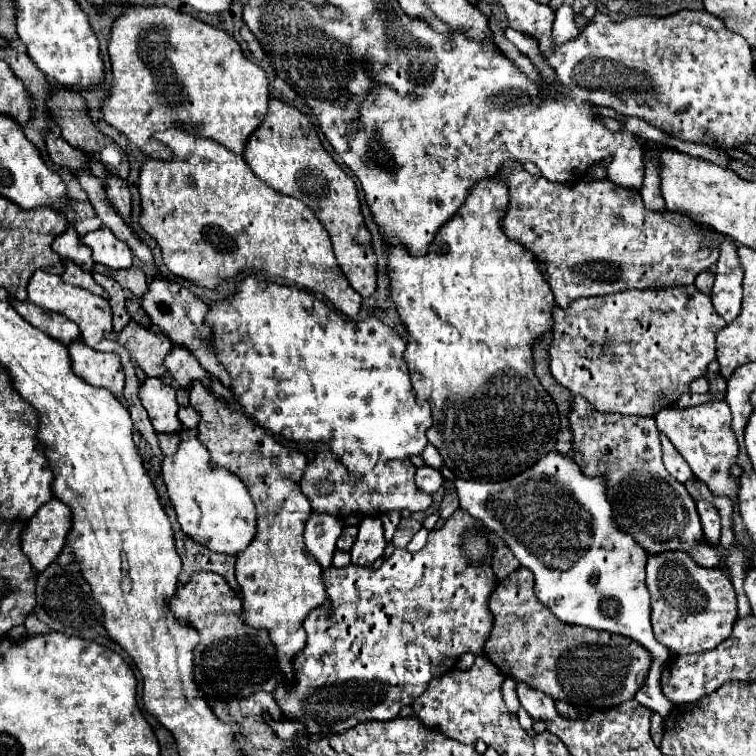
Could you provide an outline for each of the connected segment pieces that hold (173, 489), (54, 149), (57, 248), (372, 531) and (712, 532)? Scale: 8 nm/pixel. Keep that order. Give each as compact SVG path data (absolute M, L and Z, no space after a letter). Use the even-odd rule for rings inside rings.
M197 437L181 441L179 451L163 459L163 479L169 499L175 507L181 529L191 539L199 541L207 549L225 555L237 555L249 547L257 531L257 513L253 499L237 475L223 467L211 467L205 459L205 447Z
M45 135L45 145L47 145L51 161L61 167L81 169L89 165L89 159L85 157L85 153L65 143L65 139L61 139L59 135Z
M73 223L67 227L65 233L61 233L57 237L57 241L53 243L53 251L59 253L63 259L69 259L73 263L77 263L81 269L85 271L91 271L93 269L93 259L91 259L91 251L81 245L81 239L79 239L79 233L75 231Z
M363 517L359 523L359 535L357 541L351 547L351 563L355 565L371 565L375 559L379 559L385 551L385 537L383 537L383 525L379 517Z
M697 501L697 511L705 533L704 539L709 539L709 543L717 543L719 541L719 533L721 533L721 517L719 511L715 509L715 505L711 501Z

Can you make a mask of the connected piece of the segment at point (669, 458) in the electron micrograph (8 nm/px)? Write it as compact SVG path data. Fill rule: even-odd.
M661 435L661 445L663 445L663 463L665 463L665 469L681 483L689 481L693 477L691 473L691 467L685 463L685 459L681 459L681 455L675 451L673 443Z

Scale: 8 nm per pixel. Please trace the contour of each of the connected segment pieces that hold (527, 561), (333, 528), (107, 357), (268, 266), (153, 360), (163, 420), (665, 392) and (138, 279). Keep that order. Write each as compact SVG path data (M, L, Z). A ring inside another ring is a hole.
M551 451L531 469L523 471L521 475L515 475L513 479L501 483L477 483L477 481L455 479L455 489L461 509L465 509L471 517L483 521L487 529L491 529L497 537L501 537L501 541L513 551L513 555L521 561L521 565L535 575L537 599L545 607L549 607L549 611L559 621L617 633L641 643L647 651L651 651L653 657L651 671L645 685L637 691L635 701L659 713L661 717L667 717L669 711L673 709L673 703L669 703L669 699L661 695L661 671L669 659L669 649L657 643L649 623L651 607L649 607L649 591L645 585L645 563L649 553L633 537L629 537L629 533L617 527L613 519L613 507L609 503L609 497L605 495L605 479L581 475L581 467L573 463L571 455ZM603 539L613 541L613 551L607 553L601 547Z
M313 511L305 523L305 545L323 569L331 565L335 541L343 531L343 519Z
M77 339L77 343L71 343L67 349L71 367L81 379L95 387L105 387L111 393L123 391L123 371L119 355L93 351L91 347L85 347L81 339Z
M179 127L155 133L153 139L169 147L173 151L173 159L143 161L137 185L141 195L139 225L159 243L163 251L163 263L173 275L193 281L195 285L213 289L219 283L237 277L241 271L263 269L269 275L285 277L287 281L309 293L323 295L327 301L333 303L335 309L339 309L347 317L355 317L359 313L361 295L353 291L353 287L347 283L343 271L335 261L331 239L325 227L319 223L315 213L305 207L305 203L271 189L267 183L261 185L261 181L253 175L245 159L225 149L217 141L193 135Z
M131 321L123 327L123 331L113 333L113 339L117 339L117 343L121 343L129 351L129 355L137 361L147 377L161 377L167 371L163 359L173 343L165 335L153 333Z
M147 379L141 385L141 403L149 413L149 419L157 433L181 433L185 427L181 427L181 421L177 417L177 399L175 389L171 385L165 385L161 379Z
M693 285L670 286L658 289L632 289L621 291L617 295L601 295L601 299L579 299L573 301L565 311L555 307L553 309L553 343L549 347L549 369L555 377L557 383L561 383L565 389L569 389L573 395L581 395L591 403L596 410L604 413L621 413L621 415L639 415L639 417L655 417L659 411L665 407L671 407L683 393L689 391L689 383L693 379L699 379L705 375L707 365L715 361L717 351L715 351L715 337L717 333L727 325L721 315L717 315L711 297L697 291Z
M129 267L129 269L123 269L123 271L107 269L105 273L107 273L113 281L117 281L123 289L131 289L137 297L141 297L141 295L147 291L147 279L145 279L143 269L135 269L135 267Z

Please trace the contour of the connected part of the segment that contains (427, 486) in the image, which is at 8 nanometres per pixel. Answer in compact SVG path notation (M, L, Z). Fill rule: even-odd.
M423 465L423 467L417 469L415 481L417 481L417 487L419 487L421 491L431 493L431 495L443 485L443 477L441 477L441 473L439 473L437 469L433 469L433 467L427 467L427 465Z

